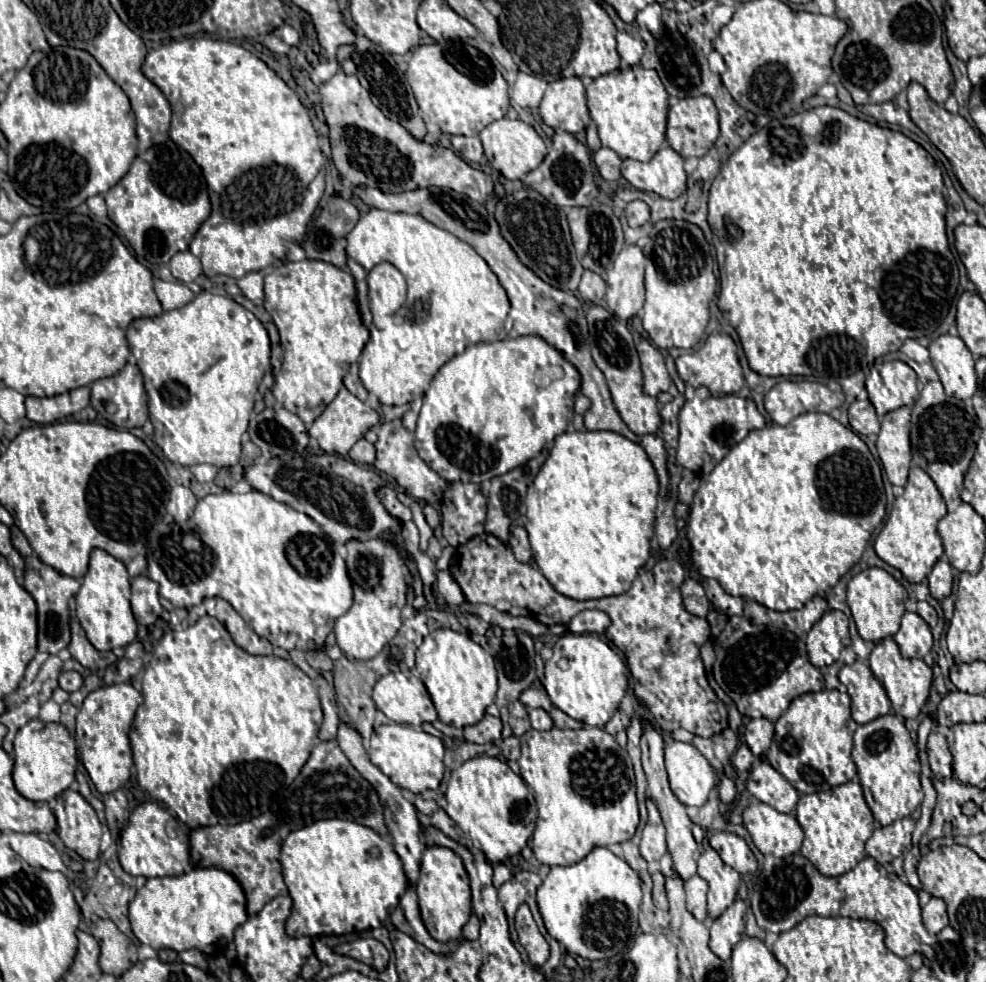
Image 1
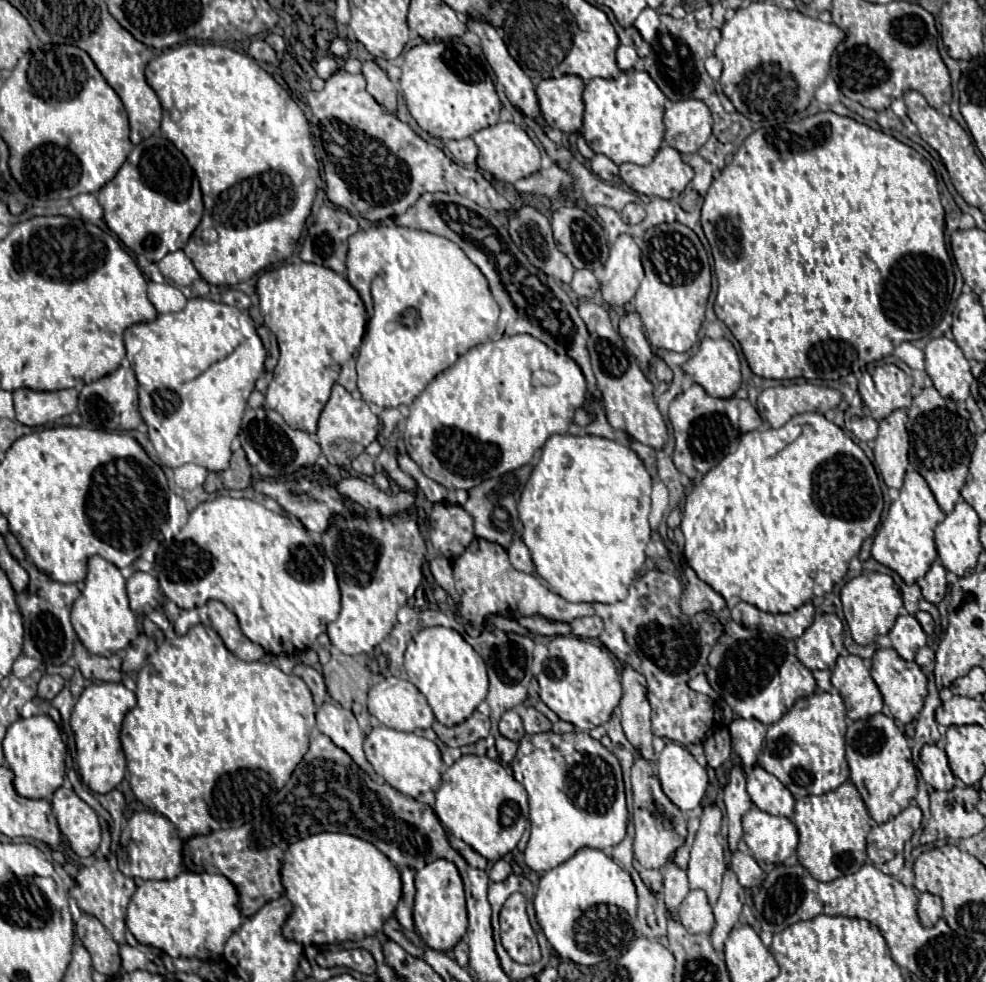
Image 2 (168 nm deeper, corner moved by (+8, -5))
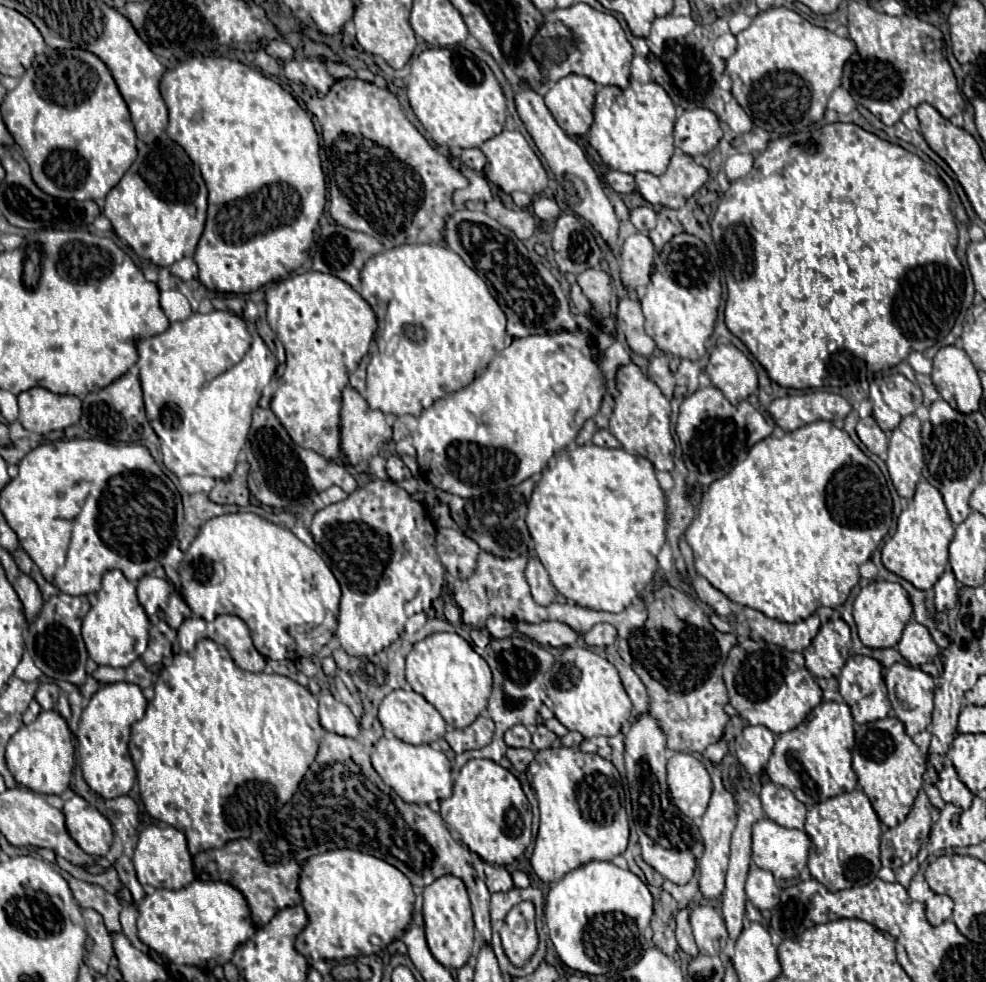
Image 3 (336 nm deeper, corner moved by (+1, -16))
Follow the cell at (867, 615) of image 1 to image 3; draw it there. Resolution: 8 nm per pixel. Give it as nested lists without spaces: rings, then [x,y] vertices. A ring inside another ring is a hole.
[[[874,580],[868,586],[860,590],[860,594],[854,600],[854,620],[858,628],[858,636],[864,646],[868,648],[892,648],[898,644],[904,626],[912,618],[912,602],[908,598],[908,592],[896,584],[886,580]]]

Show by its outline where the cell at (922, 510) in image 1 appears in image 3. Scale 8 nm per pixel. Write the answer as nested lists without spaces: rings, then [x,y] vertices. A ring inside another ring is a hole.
[[[922,480],[916,486],[916,494],[910,500],[908,508],[902,510],[896,532],[890,536],[890,540],[886,540],[882,548],[882,564],[886,570],[908,580],[914,588],[930,590],[946,570],[948,544],[952,536],[954,536],[954,526],[946,512],[942,494],[932,484]]]

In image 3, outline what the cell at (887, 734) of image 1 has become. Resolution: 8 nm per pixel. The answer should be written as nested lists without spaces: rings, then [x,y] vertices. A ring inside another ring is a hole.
[[[882,718],[872,724],[856,724],[856,746],[852,752],[852,768],[858,774],[858,784],[866,792],[880,822],[888,828],[898,826],[910,812],[926,772],[926,760],[912,738],[904,732],[898,718]]]

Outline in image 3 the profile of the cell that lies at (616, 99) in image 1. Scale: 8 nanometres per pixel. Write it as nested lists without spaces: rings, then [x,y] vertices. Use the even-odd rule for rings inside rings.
[[[632,80],[626,90],[620,90],[618,86],[604,86],[596,94],[594,124],[590,128],[588,144],[614,170],[626,174],[636,174],[638,170],[644,170],[654,176],[660,176],[666,172],[668,160],[674,152],[674,120],[674,102],[656,82],[640,84]]]

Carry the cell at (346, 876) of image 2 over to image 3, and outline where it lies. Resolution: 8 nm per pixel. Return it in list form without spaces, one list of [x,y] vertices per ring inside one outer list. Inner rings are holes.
[[[348,848],[310,856],[302,866],[298,892],[308,914],[308,925],[297,936],[295,948],[314,960],[378,954],[404,934],[414,910],[412,884],[398,868]]]

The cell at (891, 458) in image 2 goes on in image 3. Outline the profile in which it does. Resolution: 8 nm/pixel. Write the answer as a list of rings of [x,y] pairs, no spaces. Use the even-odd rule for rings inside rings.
[[[906,416],[890,432],[886,466],[896,492],[902,498],[910,500],[914,496],[916,484],[922,474],[922,466],[924,466],[920,420],[916,416]]]

